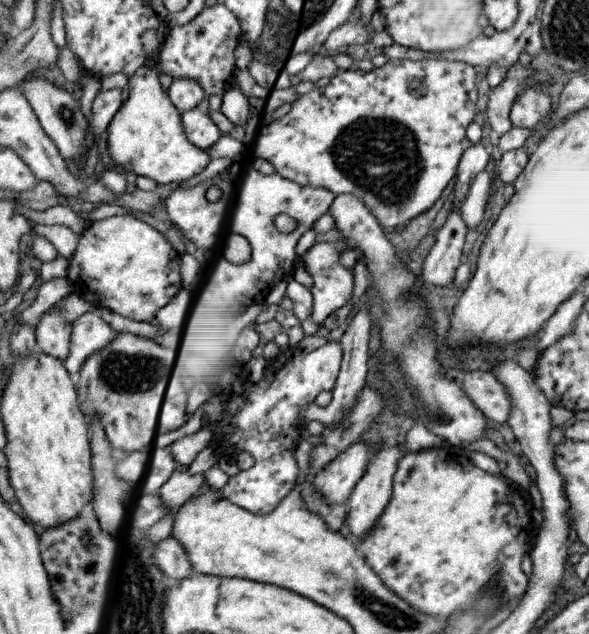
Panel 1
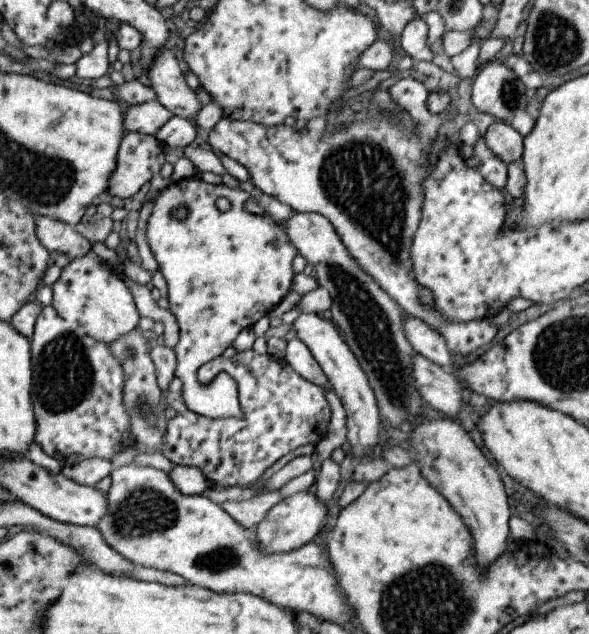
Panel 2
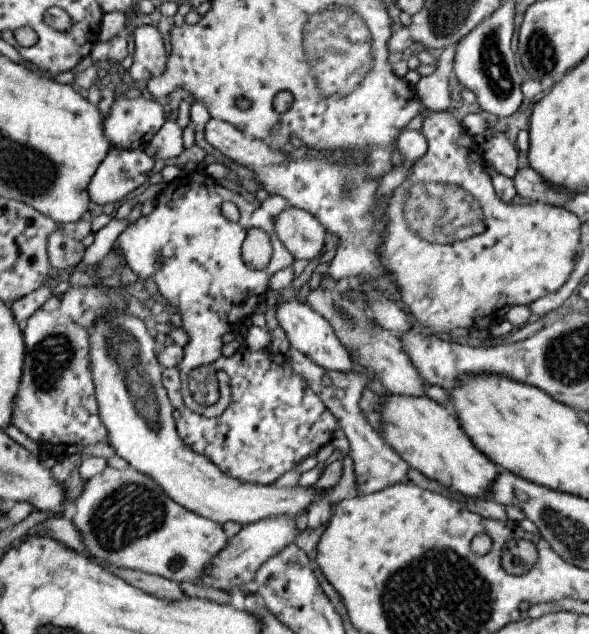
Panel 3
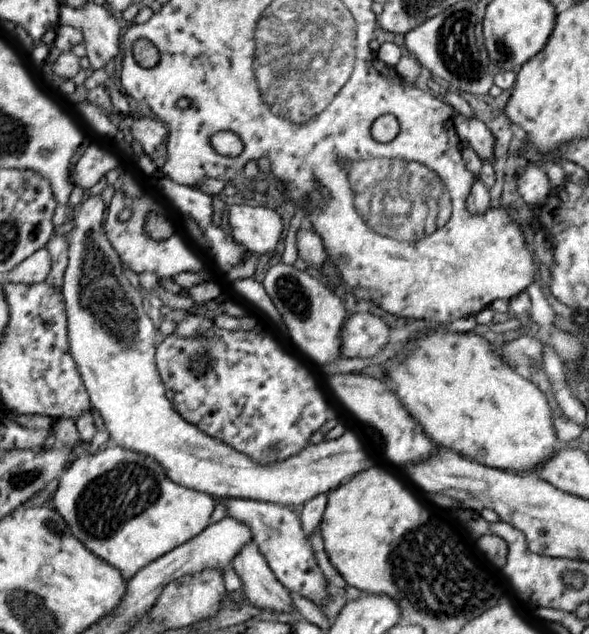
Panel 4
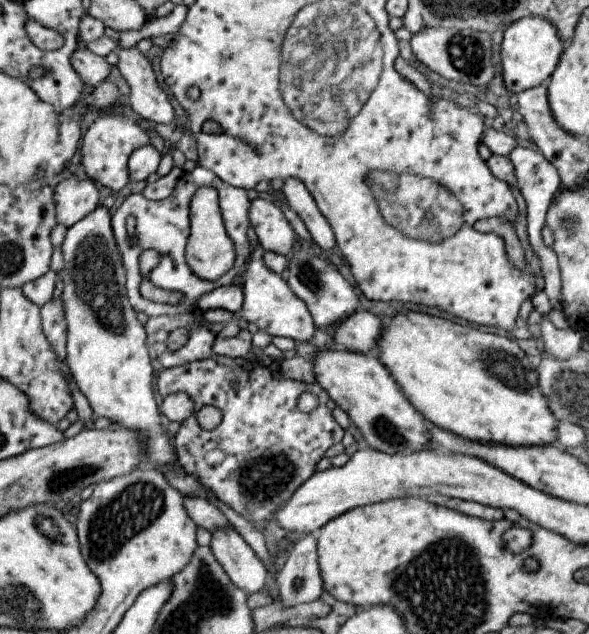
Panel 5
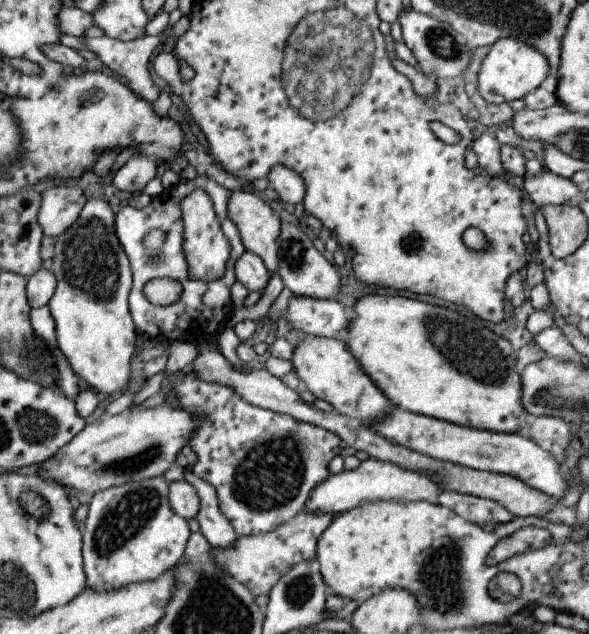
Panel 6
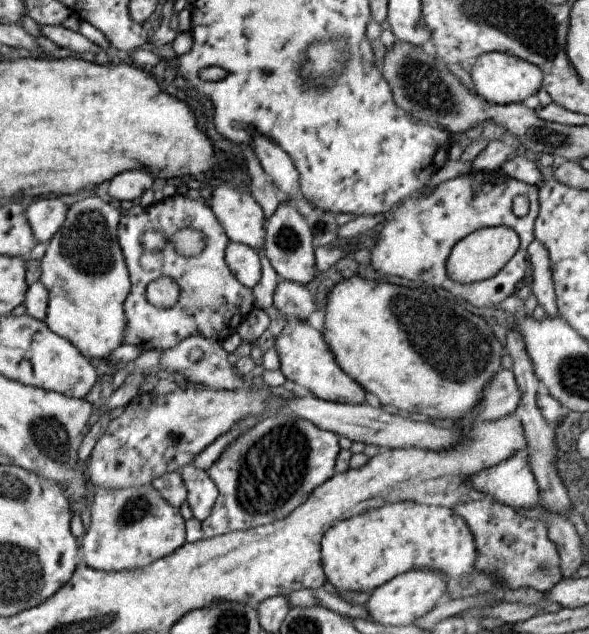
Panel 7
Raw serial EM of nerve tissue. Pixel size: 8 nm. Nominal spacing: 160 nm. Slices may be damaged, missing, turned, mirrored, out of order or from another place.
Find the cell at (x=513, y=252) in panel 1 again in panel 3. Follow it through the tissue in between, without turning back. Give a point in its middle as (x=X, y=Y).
(x=588, y=128)

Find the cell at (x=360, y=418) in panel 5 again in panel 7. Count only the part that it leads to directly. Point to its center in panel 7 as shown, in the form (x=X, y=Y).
(x=305, y=360)

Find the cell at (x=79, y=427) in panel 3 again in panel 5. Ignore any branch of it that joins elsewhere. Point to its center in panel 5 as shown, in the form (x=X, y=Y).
(x=17, y=351)

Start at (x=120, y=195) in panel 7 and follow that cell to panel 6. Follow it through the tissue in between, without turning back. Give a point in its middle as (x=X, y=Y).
(x=134, y=174)

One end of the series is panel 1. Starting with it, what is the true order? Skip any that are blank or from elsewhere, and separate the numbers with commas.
1, 2, 3, 4, 5, 6, 7

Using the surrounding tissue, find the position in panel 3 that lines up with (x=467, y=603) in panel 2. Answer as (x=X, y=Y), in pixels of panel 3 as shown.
(x=467, y=603)

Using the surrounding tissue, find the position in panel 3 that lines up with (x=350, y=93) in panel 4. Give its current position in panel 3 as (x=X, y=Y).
(x=376, y=104)

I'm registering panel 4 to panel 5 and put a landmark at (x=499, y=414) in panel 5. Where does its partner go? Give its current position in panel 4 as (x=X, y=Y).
(x=472, y=408)

